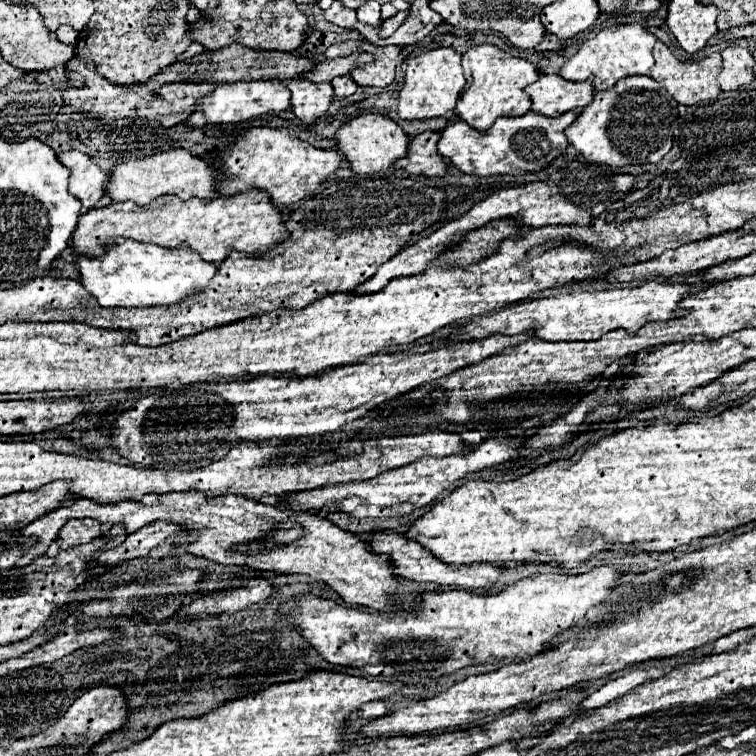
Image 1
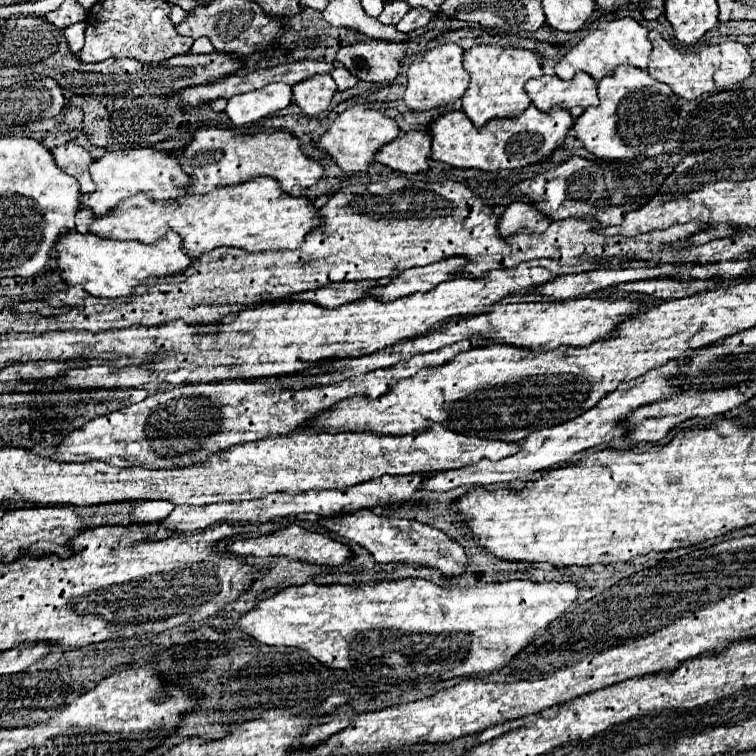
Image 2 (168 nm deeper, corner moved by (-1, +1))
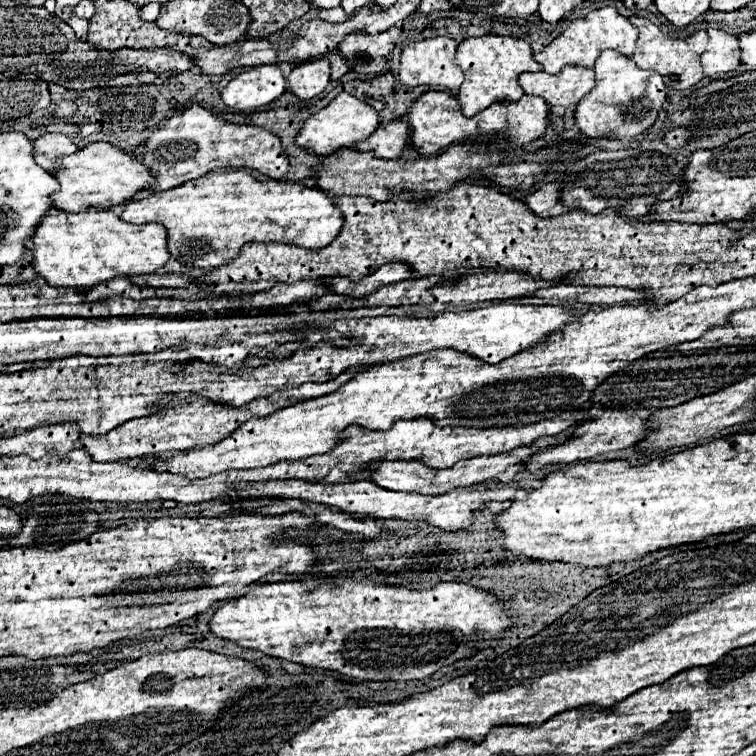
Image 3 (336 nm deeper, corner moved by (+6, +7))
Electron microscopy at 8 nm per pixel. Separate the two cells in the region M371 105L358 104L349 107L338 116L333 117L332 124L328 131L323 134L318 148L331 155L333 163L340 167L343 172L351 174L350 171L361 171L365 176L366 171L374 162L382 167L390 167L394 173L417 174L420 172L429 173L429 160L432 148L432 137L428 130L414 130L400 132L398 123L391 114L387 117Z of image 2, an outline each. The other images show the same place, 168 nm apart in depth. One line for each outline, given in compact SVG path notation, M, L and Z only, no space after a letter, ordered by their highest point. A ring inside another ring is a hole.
M364 104L353 105L340 115L333 117L328 131L316 143L318 148L334 158L333 163L343 172L351 174L350 171L361 171L362 176L365 176L369 167L376 162L375 156L380 153L381 148L395 141L400 134L398 123L391 114L385 117L383 113L369 109L372 107L377 108Z
M428 130L400 132L395 141L381 148L375 159L382 167L390 167L394 173L429 173L431 148L432 137Z

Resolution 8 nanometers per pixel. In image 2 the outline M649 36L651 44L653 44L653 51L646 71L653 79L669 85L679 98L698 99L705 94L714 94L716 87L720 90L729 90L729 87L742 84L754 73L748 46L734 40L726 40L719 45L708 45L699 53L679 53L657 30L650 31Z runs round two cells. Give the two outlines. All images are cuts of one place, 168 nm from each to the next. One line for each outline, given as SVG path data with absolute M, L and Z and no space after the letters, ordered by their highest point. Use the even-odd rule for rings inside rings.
M657 30L650 31L649 36L651 44L653 44L653 51L646 71L653 79L666 83L675 95L685 100L698 99L702 95L716 92L714 74L719 70L721 62L720 44L708 45L699 53L679 53Z
M726 40L720 44L721 62L719 70L714 74L715 85L720 90L742 84L754 73L748 46L734 40Z

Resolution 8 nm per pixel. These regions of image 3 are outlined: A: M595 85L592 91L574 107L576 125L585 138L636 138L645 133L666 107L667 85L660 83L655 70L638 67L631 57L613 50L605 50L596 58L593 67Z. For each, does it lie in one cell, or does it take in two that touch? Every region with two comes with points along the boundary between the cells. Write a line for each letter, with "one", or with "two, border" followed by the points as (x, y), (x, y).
A: one

